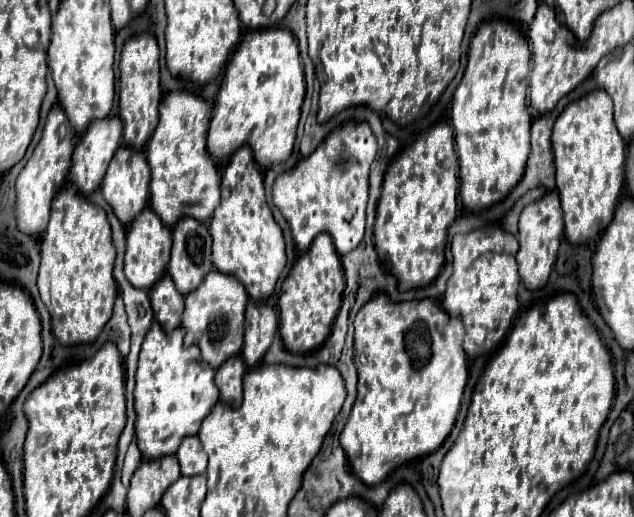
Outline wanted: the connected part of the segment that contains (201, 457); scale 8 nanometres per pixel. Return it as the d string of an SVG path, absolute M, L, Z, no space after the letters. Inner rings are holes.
M187 436L183 438L179 450L177 450L177 460L181 466L183 476L199 476L207 468L207 454L201 448L201 442L197 436Z

